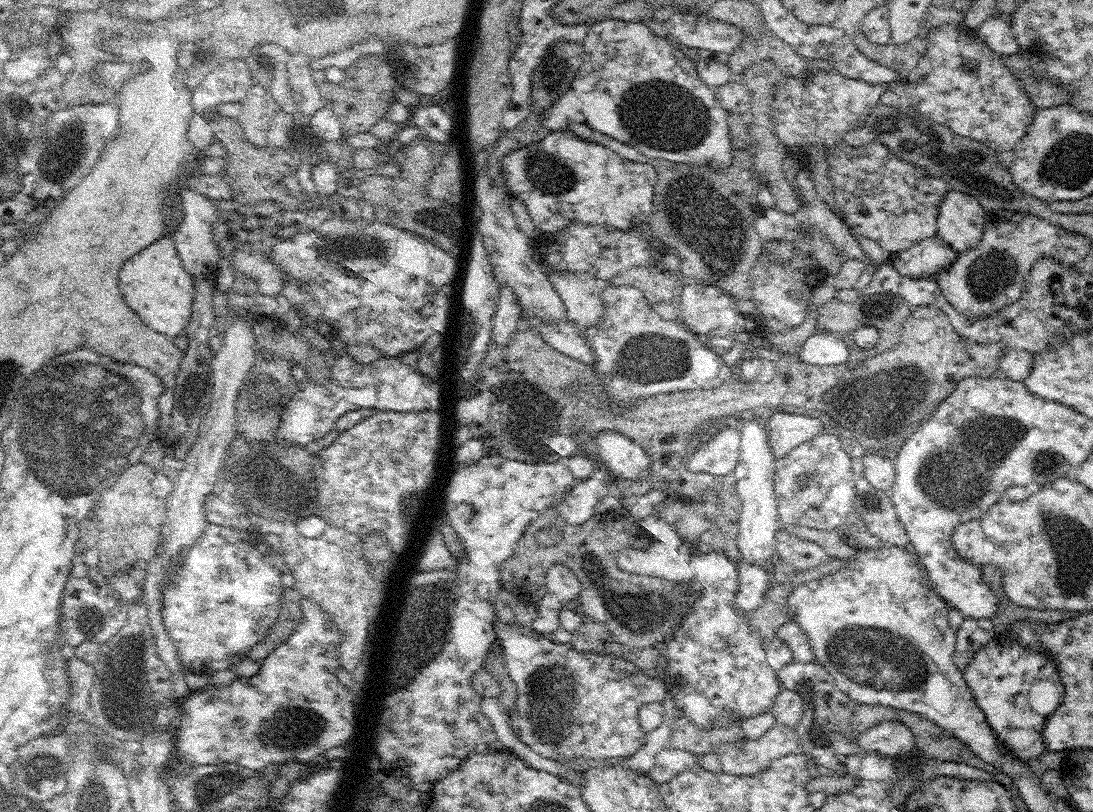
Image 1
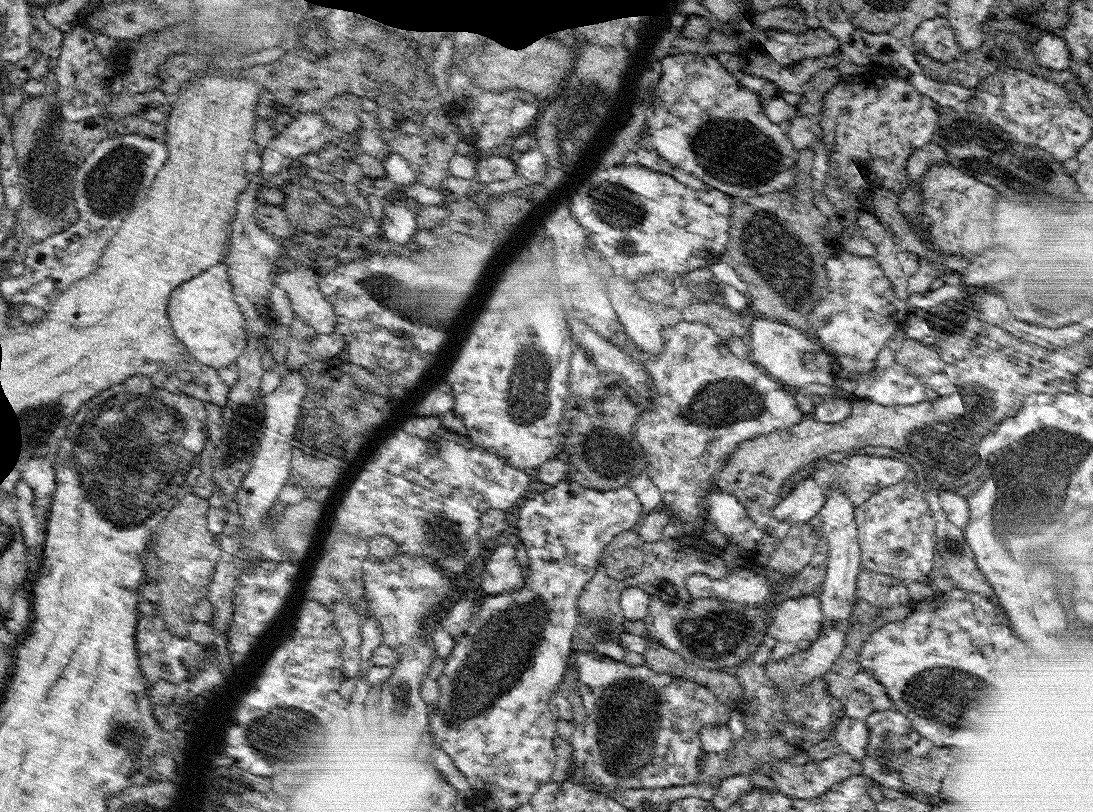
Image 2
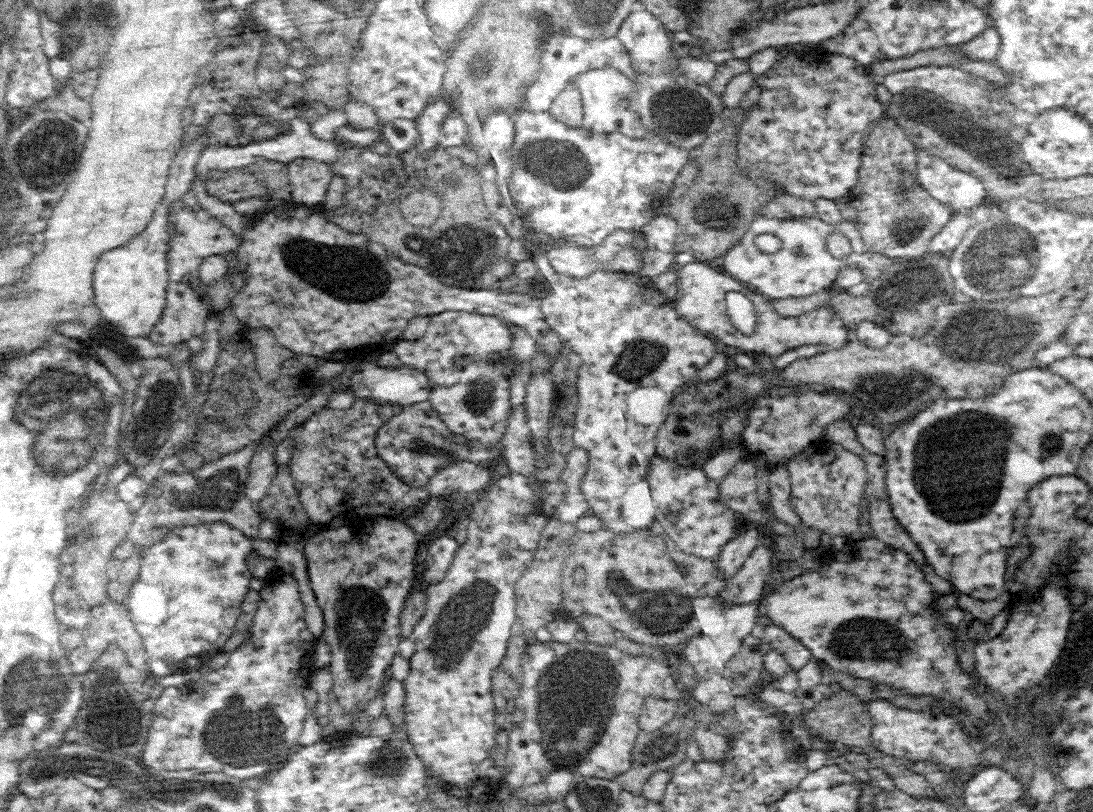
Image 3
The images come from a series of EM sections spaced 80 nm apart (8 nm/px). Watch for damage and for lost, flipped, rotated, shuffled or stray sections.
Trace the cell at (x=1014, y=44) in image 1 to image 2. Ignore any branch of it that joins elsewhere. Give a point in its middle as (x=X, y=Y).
(x=1051, y=51)

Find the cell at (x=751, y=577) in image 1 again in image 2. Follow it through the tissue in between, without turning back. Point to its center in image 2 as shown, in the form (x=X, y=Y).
(x=790, y=675)

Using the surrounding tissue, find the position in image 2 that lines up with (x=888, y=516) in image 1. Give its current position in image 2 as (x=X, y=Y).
(x=971, y=560)

